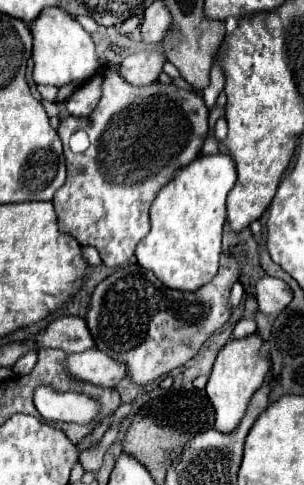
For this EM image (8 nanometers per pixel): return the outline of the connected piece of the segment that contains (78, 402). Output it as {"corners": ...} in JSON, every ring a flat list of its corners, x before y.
{"corners":[[40,386,34,394,34,404,44,420,56,422,90,422,98,414,98,402,78,392,54,392]]}

